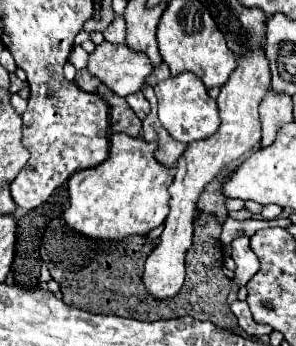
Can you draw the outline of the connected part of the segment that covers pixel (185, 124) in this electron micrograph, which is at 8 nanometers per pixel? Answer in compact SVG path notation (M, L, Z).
M183 72L179 76L169 76L167 80L157 82L155 94L159 100L159 120L175 140L189 144L189 142L211 136L219 128L217 102L207 94L207 88L203 86L199 76L195 76L191 72Z

